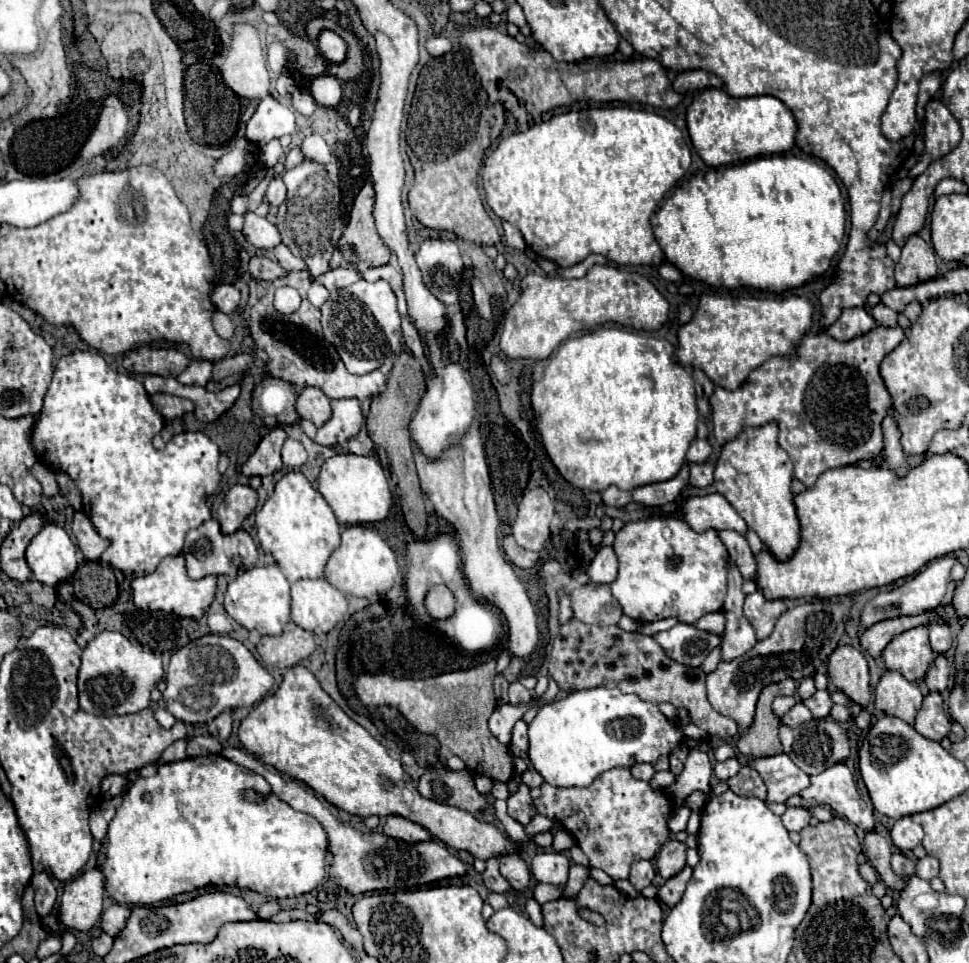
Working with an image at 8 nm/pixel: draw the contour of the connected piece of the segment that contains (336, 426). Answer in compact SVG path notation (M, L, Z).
M355 398L331 400L331 408L333 408L331 420L325 422L315 436L315 442L323 446L335 446L335 444L347 442L349 438L357 436L363 424L361 406Z

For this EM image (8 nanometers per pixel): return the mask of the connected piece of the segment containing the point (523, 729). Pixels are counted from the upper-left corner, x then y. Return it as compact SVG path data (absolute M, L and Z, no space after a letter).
M519 720L513 728L513 740L509 744L511 754L513 756L523 756L527 752L527 746L529 746L529 742L527 742L527 724L523 720Z

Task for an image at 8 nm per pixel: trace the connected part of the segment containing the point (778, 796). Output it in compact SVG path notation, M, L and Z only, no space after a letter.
M787 754L757 758L751 766L761 774L767 786L767 802L785 802L811 784L809 776L795 766Z

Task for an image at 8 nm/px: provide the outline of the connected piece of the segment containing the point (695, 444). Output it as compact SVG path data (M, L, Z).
M697 438L697 440L691 442L691 446L689 446L689 450L687 450L687 462L689 464L701 464L707 461L709 454L711 454L711 446L709 446L709 442Z

